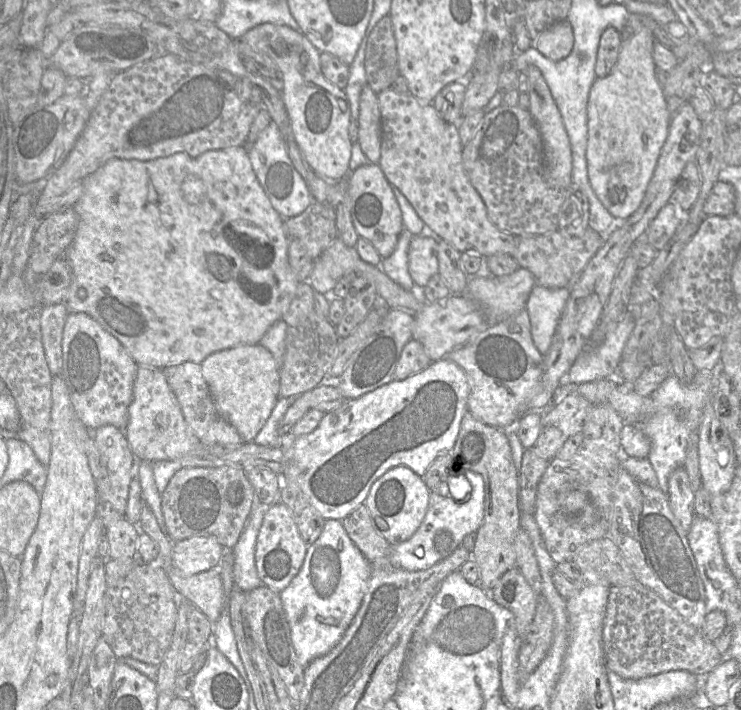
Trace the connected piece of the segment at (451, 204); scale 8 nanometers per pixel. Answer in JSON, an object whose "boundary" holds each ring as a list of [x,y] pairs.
{"boundary":[[[387,89],[377,94],[381,113],[381,155],[377,163],[391,185],[407,198],[424,224],[460,252],[476,253],[483,258],[495,254],[513,253],[517,237],[502,232],[488,218],[487,208],[480,194],[471,184],[462,160],[463,145],[458,124],[444,121],[427,99],[417,99],[411,93],[397,93]]]}

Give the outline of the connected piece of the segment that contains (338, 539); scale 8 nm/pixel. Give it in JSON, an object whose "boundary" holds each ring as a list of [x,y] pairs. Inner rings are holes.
{"boundary":[[[327,519],[319,538],[307,548],[304,562],[290,584],[279,593],[290,627],[291,640],[301,666],[327,654],[342,638],[355,617],[367,590],[370,567],[347,535],[340,520]]]}

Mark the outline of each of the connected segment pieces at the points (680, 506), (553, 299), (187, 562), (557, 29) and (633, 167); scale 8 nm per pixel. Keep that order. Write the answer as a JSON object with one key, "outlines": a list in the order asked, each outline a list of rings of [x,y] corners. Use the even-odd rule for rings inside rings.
{"outlines":[[[[683,466],[671,473],[668,481],[668,496],[673,514],[688,531],[695,517],[695,492],[691,488],[689,476]]],[[[535,285],[526,303],[531,337],[538,351],[545,355],[551,345],[570,287],[547,288]]],[[[192,536],[174,543],[172,562],[184,575],[195,575],[212,568],[218,569],[223,552],[223,545],[214,536]]],[[[567,19],[544,29],[533,42],[533,47],[553,61],[566,58],[571,53],[573,45],[573,29]]],[[[648,27],[641,28],[632,38],[624,40],[616,64],[606,77],[595,79],[589,93],[586,149],[588,179],[595,195],[616,223],[629,218],[641,204],[667,139],[672,118],[663,86],[657,78],[653,59],[654,41],[654,33]]]]}

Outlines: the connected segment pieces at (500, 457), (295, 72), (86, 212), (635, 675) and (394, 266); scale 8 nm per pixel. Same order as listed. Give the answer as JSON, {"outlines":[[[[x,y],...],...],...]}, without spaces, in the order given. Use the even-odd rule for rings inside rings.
{"outlines":[[[[469,411],[461,421],[451,454],[463,470],[478,473],[484,480],[484,521],[477,531],[471,554],[479,567],[479,585],[490,592],[505,572],[516,567],[513,541],[521,528],[522,514],[519,503],[518,470],[514,465],[505,431],[485,424]]],[[[264,23],[255,26],[239,40],[247,43],[254,50],[269,56],[282,74],[282,98],[290,119],[293,137],[313,171],[326,178],[342,179],[348,177],[350,171],[352,143],[349,139],[351,111],[349,100],[344,90],[329,82],[320,67],[320,51],[306,38],[302,32],[297,32],[286,25]]],[[[243,146],[232,147],[221,150],[210,150],[198,157],[191,157],[187,153],[178,152],[170,156],[157,158],[149,161],[141,161],[136,159],[121,159],[111,158],[100,166],[95,172],[88,175],[83,181],[83,193],[79,200],[73,206],[78,214],[79,223],[75,237],[68,247],[64,258],[68,261],[71,268],[71,285],[69,288],[68,296],[65,300],[65,305],[69,313],[84,312],[95,319],[106,331],[112,334],[123,345],[131,358],[142,366],[150,366],[154,368],[163,369],[170,365],[180,364],[182,362],[191,361],[197,364],[201,362],[210,354],[224,349],[230,349],[242,345],[256,345],[270,329],[270,327],[282,319],[283,314],[289,308],[293,298],[295,297],[296,290],[299,285],[293,270],[288,260],[288,249],[290,238],[288,237],[284,218],[273,208],[271,201],[264,192],[248,157],[248,151]]],[[[638,580],[628,586],[611,586],[608,597],[606,615],[603,624],[603,649],[608,670],[617,673],[625,679],[641,679],[672,670],[685,670],[696,676],[707,676],[724,659],[714,643],[706,640],[702,635],[702,629],[698,629],[685,621],[685,619],[672,607],[670,607],[656,592],[647,588]]],[[[403,228],[395,250],[387,258],[382,259],[380,268],[387,276],[406,290],[419,292],[415,286],[408,269],[408,252],[413,234]]]]}

